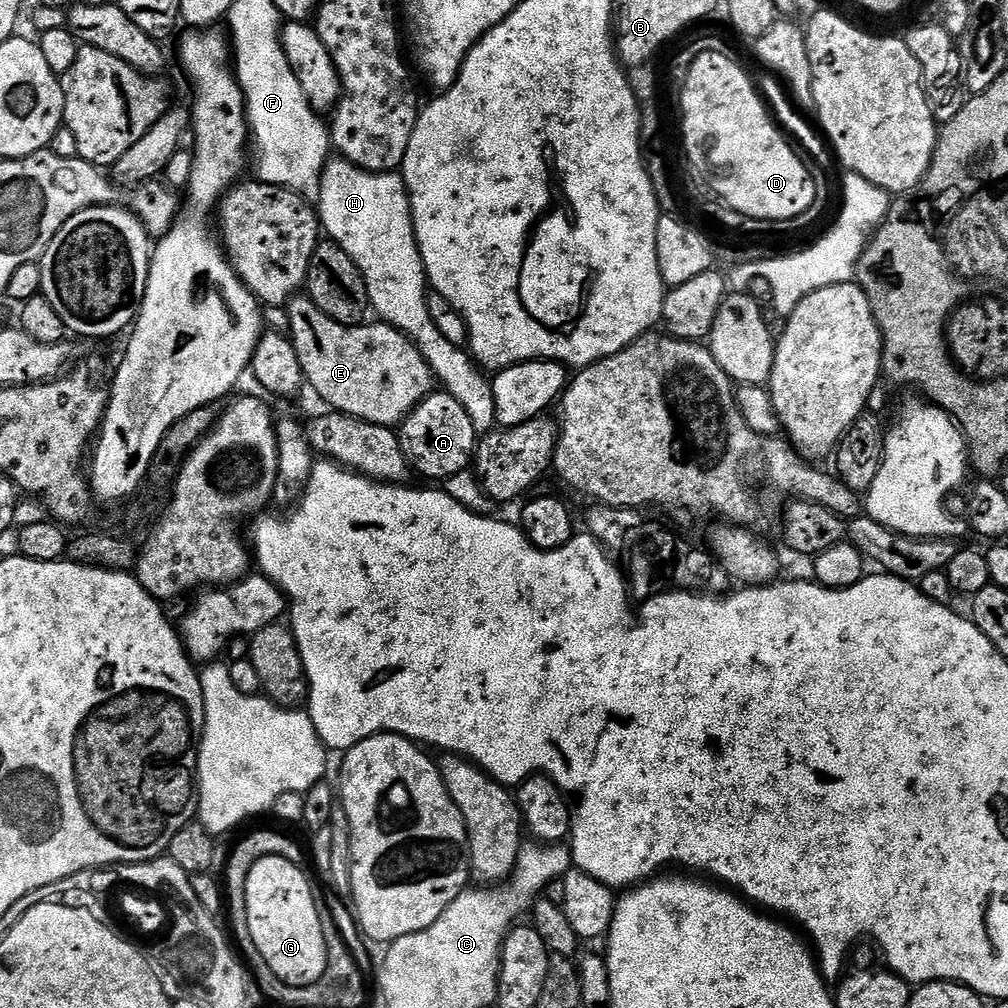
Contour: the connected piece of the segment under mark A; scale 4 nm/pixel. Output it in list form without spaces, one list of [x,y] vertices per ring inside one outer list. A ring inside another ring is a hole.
[[[445,390],[433,391],[431,396],[425,397],[423,401],[398,425],[400,445],[404,451],[409,465],[416,468],[424,476],[429,476],[429,481],[444,482],[449,476],[456,475],[467,469],[473,463],[474,453],[478,443],[478,435],[474,430],[474,422],[466,414],[466,410]]]

